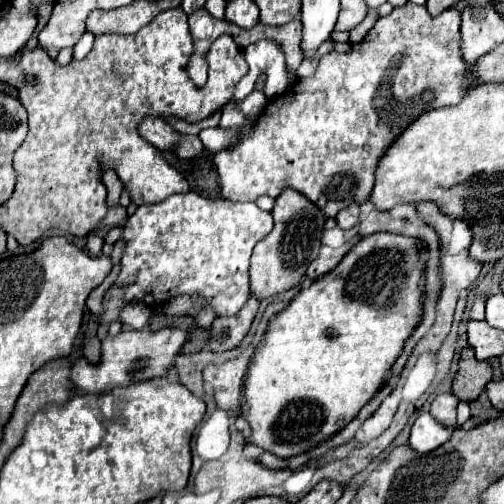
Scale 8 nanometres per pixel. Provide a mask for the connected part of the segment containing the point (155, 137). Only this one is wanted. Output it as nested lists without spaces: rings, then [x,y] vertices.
[[[147,116],[141,120],[139,136],[161,150],[171,150],[179,138],[179,134],[163,118],[155,118],[155,116]]]

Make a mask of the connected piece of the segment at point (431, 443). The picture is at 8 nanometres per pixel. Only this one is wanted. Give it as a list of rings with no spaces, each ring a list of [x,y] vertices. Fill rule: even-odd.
[[[423,412],[411,428],[409,446],[421,454],[431,452],[431,450],[439,448],[441,444],[445,444],[453,436],[455,430],[457,430],[457,426],[445,426],[445,424],[433,420],[433,416],[429,412]]]

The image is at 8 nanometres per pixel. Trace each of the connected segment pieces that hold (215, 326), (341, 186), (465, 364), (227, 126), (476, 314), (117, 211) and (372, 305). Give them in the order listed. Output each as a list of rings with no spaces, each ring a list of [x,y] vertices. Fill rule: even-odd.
[[[249,296],[245,306],[235,316],[215,318],[215,322],[211,324],[211,340],[209,340],[211,350],[223,352],[239,346],[243,336],[249,332],[249,326],[257,314],[257,308],[259,308],[259,300],[255,296]]]
[[[407,2],[389,16],[379,18],[363,42],[355,44],[349,54],[325,54],[319,60],[313,78],[301,78],[291,90],[273,98],[257,118],[251,136],[215,154],[221,196],[235,202],[255,202],[263,194],[279,196],[285,186],[291,186],[317,204],[325,216],[337,216],[337,212],[349,204],[367,202],[379,160],[395,138],[405,132],[409,122],[417,120],[427,110],[453,106],[467,94],[465,76],[475,68],[461,60],[459,40],[459,12],[455,8],[449,8],[435,18],[425,6]]]
[[[465,346],[461,350],[457,374],[453,376],[453,394],[465,402],[477,400],[489,380],[491,380],[491,364],[479,362],[473,354],[473,348]]]
[[[229,106],[229,108],[223,110],[219,128],[223,128],[223,130],[239,130],[243,124],[245,124],[245,116],[239,114],[233,106]]]
[[[479,294],[471,306],[471,318],[473,320],[485,320],[485,302],[487,302],[489,294]]]
[[[113,204],[113,206],[109,208],[105,220],[103,220],[103,226],[109,226],[109,228],[119,226],[119,224],[125,222],[125,218],[127,218],[127,210],[125,210],[121,204]]]
[[[371,234],[363,240],[359,240],[341,260],[341,264],[337,268],[333,268],[329,274],[317,278],[309,288],[301,290],[283,312],[279,312],[277,316],[273,316],[267,324],[267,332],[263,334],[261,344],[255,348],[255,356],[249,362],[247,368],[247,376],[243,382],[243,406],[241,406],[241,416],[249,422],[251,426],[251,434],[247,438],[247,444],[255,444],[259,448],[263,448],[265,452],[271,452],[279,458],[293,458],[299,456],[315,446],[319,446],[321,442],[325,442],[327,438],[331,438],[333,434],[337,434],[341,428],[345,428],[357,414],[359,410],[375,396],[375,392],[381,388],[385,376],[389,374],[393,362],[397,360],[397,356],[401,354],[401,348],[405,344],[405,340],[411,336],[413,328],[417,326],[419,314],[421,314],[421,296],[423,296],[423,252],[421,248],[417,250],[419,242],[413,238],[405,238],[405,236],[395,236],[395,234]]]

